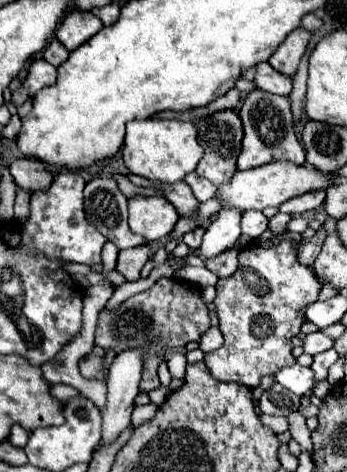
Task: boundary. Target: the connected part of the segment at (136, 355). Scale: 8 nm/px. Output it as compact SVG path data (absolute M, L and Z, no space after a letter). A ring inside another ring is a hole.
M126 350L118 354L108 372L108 396L102 408L102 440L100 446L112 444L122 430L128 428L142 376L144 350Z

